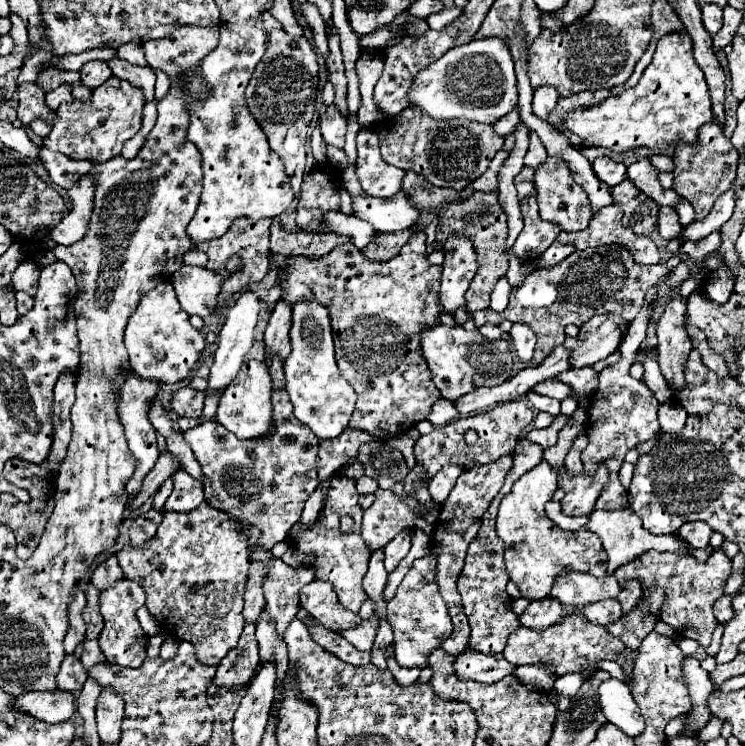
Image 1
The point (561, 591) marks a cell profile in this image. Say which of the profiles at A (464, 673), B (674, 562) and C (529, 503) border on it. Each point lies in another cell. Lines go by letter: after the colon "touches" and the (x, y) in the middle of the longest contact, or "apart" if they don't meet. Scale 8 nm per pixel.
A: apart
B: touches (617, 580)
C: touches (576, 572)

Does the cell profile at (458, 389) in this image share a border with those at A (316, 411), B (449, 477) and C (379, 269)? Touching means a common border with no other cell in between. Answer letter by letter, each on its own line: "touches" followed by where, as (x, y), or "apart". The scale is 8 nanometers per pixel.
A: apart
B: apart
C: touches (425, 360)

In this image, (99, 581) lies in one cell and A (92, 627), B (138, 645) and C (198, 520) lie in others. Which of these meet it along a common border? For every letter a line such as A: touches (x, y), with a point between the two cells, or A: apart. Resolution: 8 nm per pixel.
A: touches (94, 585)
B: touches (111, 585)
C: touches (119, 565)

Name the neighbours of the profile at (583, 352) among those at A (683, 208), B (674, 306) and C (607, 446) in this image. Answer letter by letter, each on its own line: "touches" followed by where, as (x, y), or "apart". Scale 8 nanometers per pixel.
A: apart
B: apart
C: touches (623, 336)

